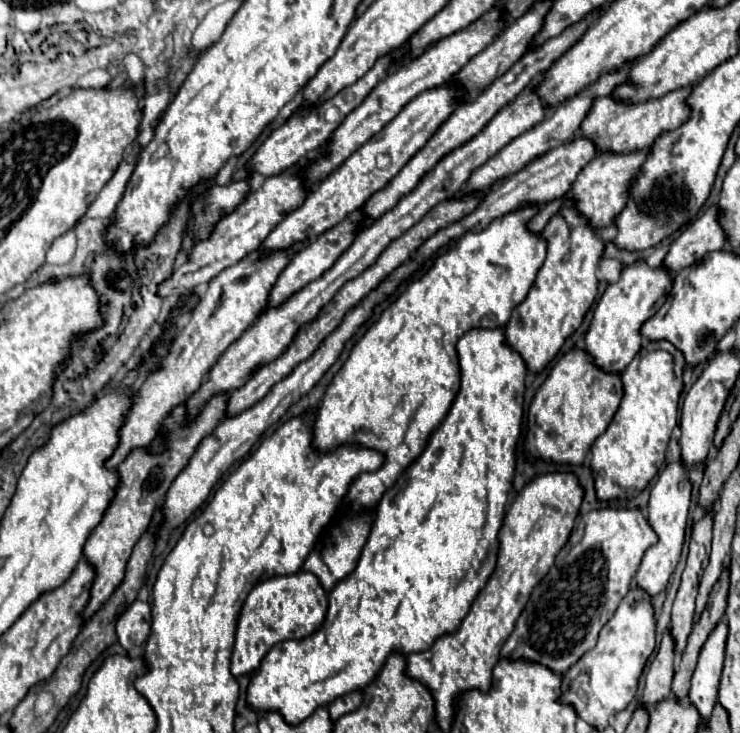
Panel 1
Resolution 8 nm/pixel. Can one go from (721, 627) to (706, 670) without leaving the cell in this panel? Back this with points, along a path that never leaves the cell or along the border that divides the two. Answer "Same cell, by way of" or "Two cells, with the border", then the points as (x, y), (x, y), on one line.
Same cell, by way of (712, 649)

